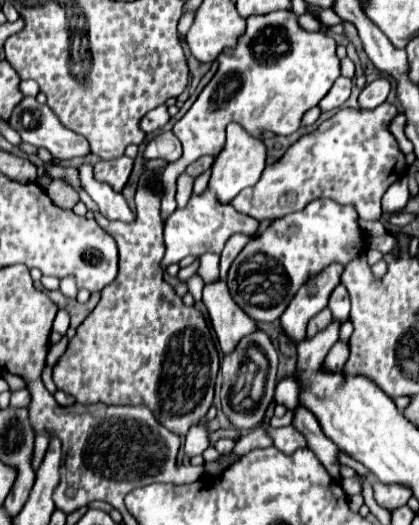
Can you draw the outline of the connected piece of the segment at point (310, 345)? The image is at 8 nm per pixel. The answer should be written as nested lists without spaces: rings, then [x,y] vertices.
[[[336,320],[332,322],[332,328],[328,332],[320,332],[320,336],[306,338],[298,344],[298,362],[296,362],[296,372],[314,372],[322,366],[328,350],[336,344],[338,340],[338,330],[340,324]]]

